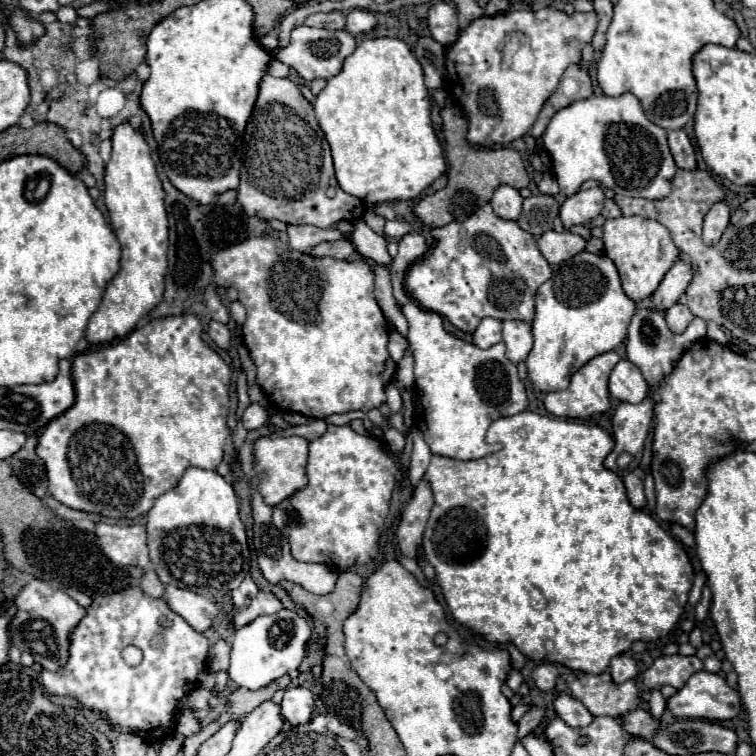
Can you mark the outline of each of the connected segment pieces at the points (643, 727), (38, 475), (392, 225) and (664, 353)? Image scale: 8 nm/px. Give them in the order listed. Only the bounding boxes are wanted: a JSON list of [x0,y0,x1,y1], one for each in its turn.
[[622,709,660,741],[10,435,48,499],[384,221,412,239],[626,307,706,385]]

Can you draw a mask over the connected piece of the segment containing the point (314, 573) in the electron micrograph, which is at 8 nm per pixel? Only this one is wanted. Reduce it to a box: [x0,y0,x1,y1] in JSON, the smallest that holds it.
[250,479,336,595]

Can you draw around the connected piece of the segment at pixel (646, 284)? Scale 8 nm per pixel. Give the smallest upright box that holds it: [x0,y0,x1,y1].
[602,217,678,301]

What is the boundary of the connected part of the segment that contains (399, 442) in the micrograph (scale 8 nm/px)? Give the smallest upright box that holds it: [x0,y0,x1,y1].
[384,428,405,454]

